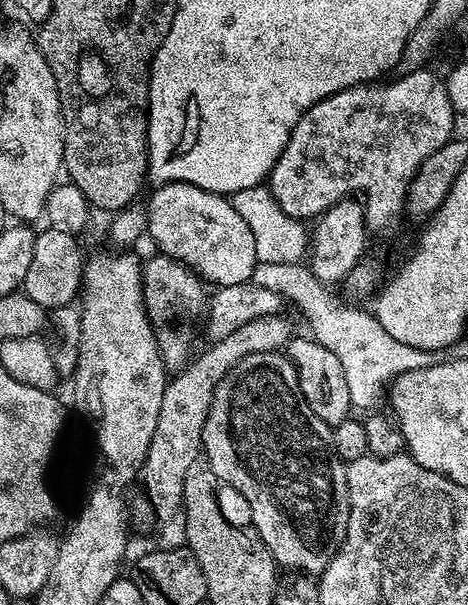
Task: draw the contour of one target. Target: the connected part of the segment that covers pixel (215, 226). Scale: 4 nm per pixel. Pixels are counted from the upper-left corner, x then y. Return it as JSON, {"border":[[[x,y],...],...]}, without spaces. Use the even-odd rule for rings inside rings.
{"border":[[[163,183],[153,190],[150,204],[144,207],[145,230],[154,238],[154,243],[158,246],[155,248],[161,254],[180,261],[188,269],[192,269],[199,279],[215,288],[251,282],[254,266],[259,263],[256,257],[256,241],[252,238],[252,229],[248,229],[244,217],[236,213],[233,202],[227,196],[217,195],[187,183]]]}

